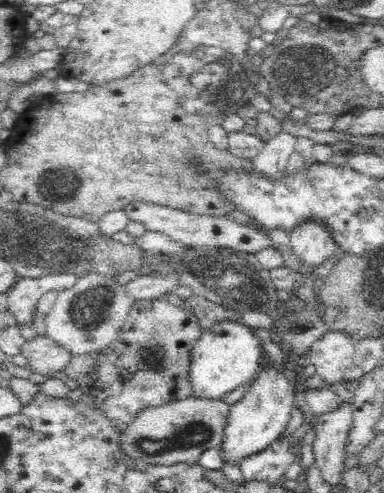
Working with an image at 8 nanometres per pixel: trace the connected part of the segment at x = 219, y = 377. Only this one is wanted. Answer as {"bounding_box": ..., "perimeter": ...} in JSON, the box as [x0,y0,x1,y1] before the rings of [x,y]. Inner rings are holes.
{"bounding_box":[189,319,265,400],"perimeter":[[[234,319],[216,321],[203,329],[191,350],[189,377],[192,396],[219,400],[222,395],[249,384],[264,359],[265,352],[254,329]]]}

